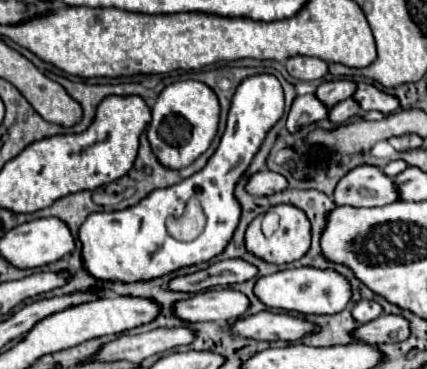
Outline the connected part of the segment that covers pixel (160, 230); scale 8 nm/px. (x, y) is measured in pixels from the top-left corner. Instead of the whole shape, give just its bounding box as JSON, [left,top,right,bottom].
[78,74,284,284]

